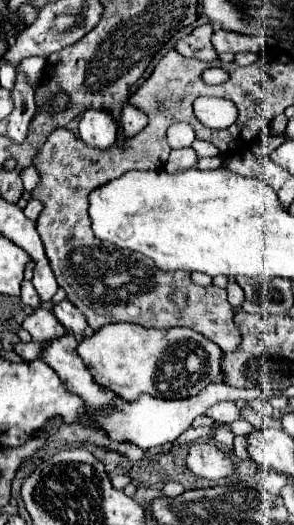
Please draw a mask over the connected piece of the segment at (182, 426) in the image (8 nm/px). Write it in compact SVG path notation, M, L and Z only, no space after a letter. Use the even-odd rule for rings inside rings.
M212 383L208 385L202 393L194 395L194 397L186 397L186 399L176 399L176 401L168 401L168 399L156 399L150 395L142 395L138 401L134 403L126 403L120 397L112 403L116 407L116 411L108 417L100 417L100 429L104 429L110 439L118 439L118 441L130 441L140 445L142 449L154 449L154 447L162 447L174 439L178 439L178 435L182 435L192 421L198 415L204 415L212 405L220 403L220 401L238 401L238 399L258 399L260 391L258 389L236 389L224 383Z

